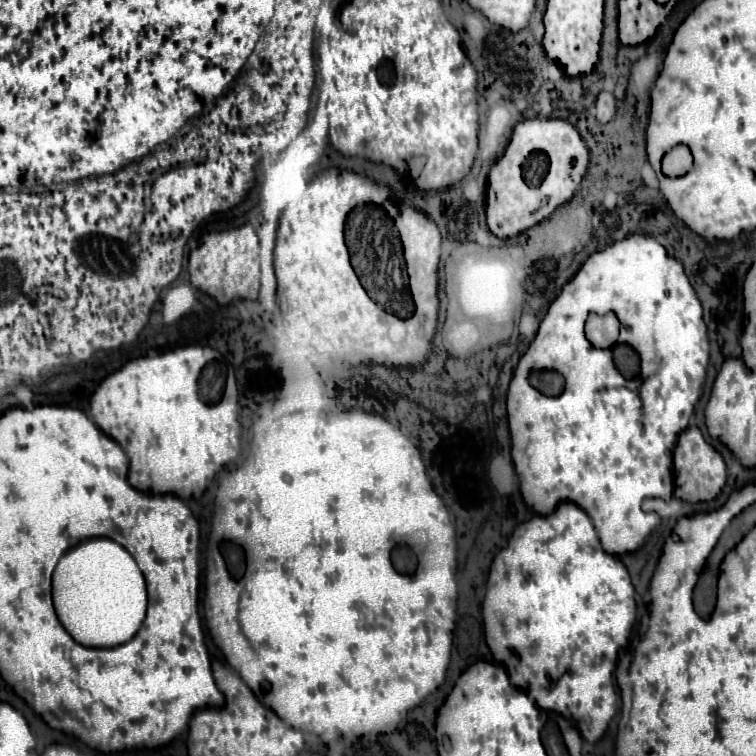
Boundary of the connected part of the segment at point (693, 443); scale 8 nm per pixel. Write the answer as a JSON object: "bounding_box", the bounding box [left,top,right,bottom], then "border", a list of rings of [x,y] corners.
{"bounding_box":[672,425,726,503],"border":[[[690,425],[684,429],[676,441],[676,447],[672,451],[672,475],[674,475],[674,495],[682,501],[696,503],[696,501],[708,501],[716,497],[726,483],[726,463],[722,455],[712,449],[698,427]]]}

